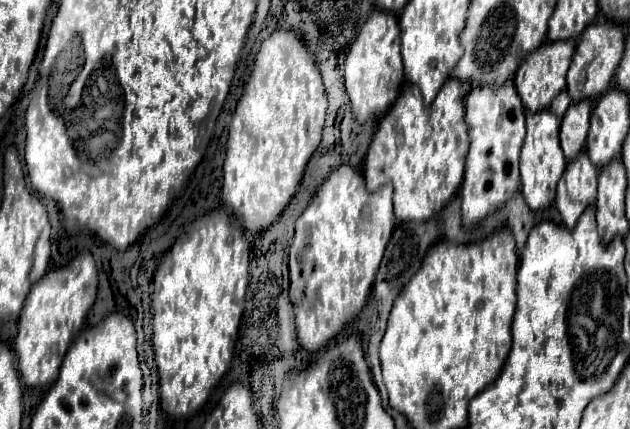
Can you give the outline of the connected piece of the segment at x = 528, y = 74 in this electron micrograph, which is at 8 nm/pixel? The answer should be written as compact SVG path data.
M546 40L540 48L536 48L532 54L528 54L522 60L522 64L518 66L512 82L514 82L514 86L520 94L526 110L538 112L538 110L548 108L552 98L566 88L564 78L566 78L568 66L572 62L572 54L574 54L574 44L570 40L564 40L564 42L548 42Z

